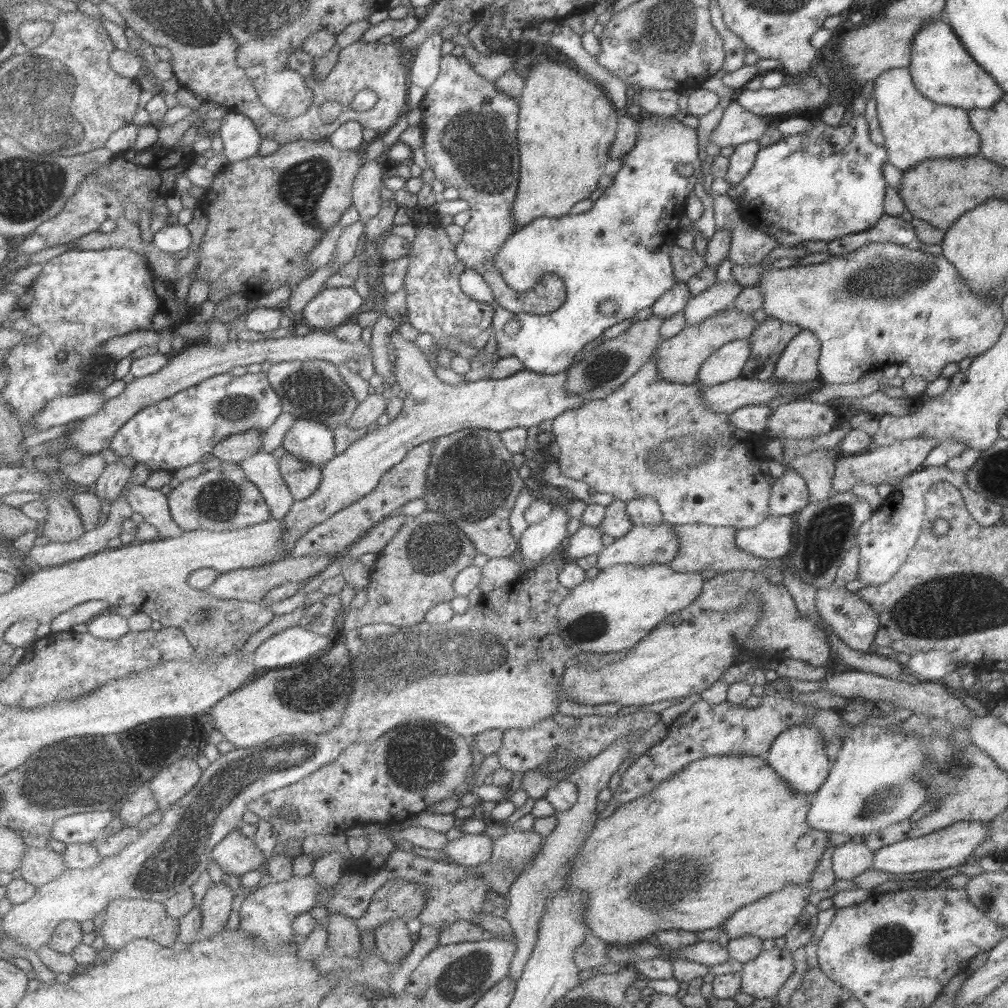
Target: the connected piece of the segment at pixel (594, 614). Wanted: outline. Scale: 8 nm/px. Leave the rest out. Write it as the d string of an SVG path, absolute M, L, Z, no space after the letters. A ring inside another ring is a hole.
M666 564L608 567L592 580L573 588L560 604L561 638L567 646L581 650L581 654L629 650L647 637L663 618L692 604L703 583L699 572L673 572Z

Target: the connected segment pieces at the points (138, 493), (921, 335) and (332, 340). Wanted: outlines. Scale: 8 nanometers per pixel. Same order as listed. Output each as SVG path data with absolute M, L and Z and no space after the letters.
M127 483L125 493L129 498L131 509L143 517L148 526L156 528L165 538L177 538L183 536L183 531L171 513L169 498L159 489L148 488L144 485L131 485Z
M889 242L866 244L841 256L832 255L821 263L786 268L766 266L756 287L763 297L761 308L766 316L808 330L819 340L819 384L855 382L861 374L891 364L906 364L914 375L926 381L935 380L947 362L971 359L991 348L1007 321L998 302L969 292L965 279L942 254L935 256Z
M310 330L303 336L286 336L283 338L269 337L258 341L245 341L235 339L219 346L211 344L207 346L192 346L178 355L169 359L162 370L154 375L135 377L135 380L125 384L120 395L109 399L95 414L87 416L78 423L70 426L64 434L66 448L76 448L81 453L96 455L105 448L110 448L114 436L128 423L139 411L148 406L160 403L162 400L171 398L179 392L183 392L196 384L214 376L231 372L237 366L251 366L261 363L273 364L291 360L327 360L340 365L348 362L356 356L372 356L372 345L359 342L347 342L337 338L333 330Z

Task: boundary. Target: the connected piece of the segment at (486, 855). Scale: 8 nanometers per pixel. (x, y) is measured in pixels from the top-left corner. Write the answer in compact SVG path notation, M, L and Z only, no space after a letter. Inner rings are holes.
M467 834L457 840L449 841L442 853L451 861L466 866L480 866L489 863L494 853L494 841L487 834Z

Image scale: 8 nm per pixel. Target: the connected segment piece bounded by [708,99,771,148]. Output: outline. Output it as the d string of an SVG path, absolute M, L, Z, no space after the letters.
M735 100L722 112L722 119L715 129L708 136L708 142L711 141L718 146L737 146L743 142L753 142L759 140L768 129L769 120L755 116L746 110L742 110Z

